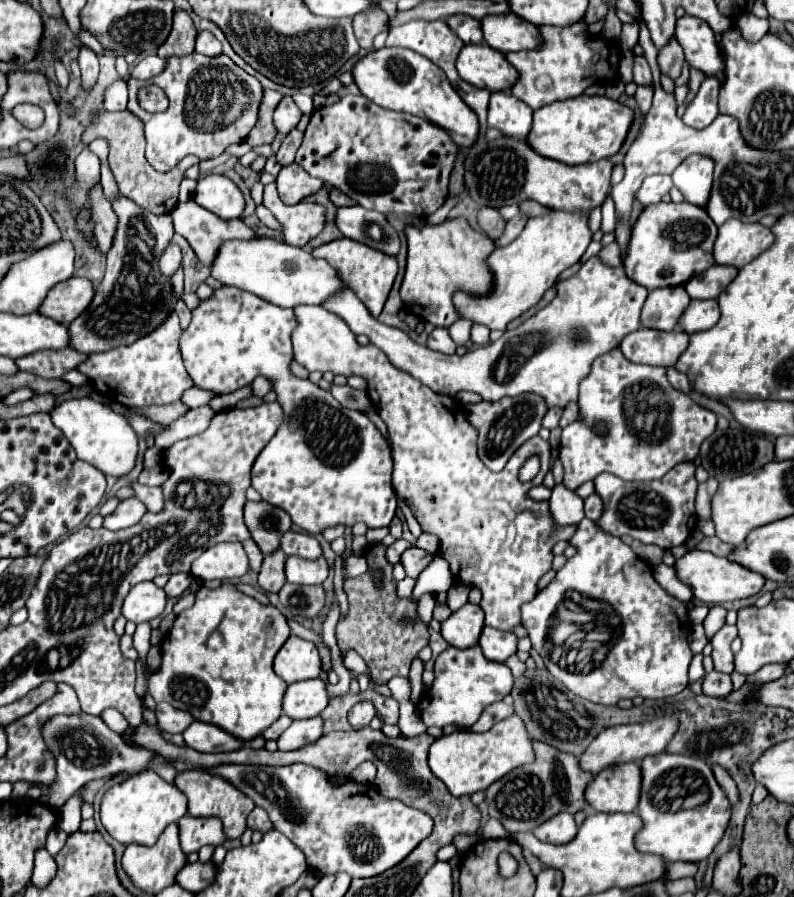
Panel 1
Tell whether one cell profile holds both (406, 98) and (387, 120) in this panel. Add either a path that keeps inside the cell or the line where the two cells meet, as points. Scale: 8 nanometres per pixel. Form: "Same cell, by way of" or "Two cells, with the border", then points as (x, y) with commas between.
Two cells, with the border (355, 82), (361, 93), (369, 101), (379, 105), (379, 107), (427, 119), (428, 122), (442, 127), (448, 134)

